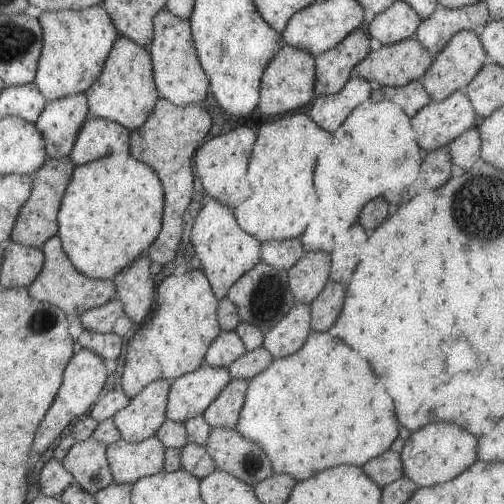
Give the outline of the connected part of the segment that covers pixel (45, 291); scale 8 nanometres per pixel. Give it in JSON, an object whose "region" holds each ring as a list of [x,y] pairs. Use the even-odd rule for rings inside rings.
{"region":[[[59,235],[50,238],[43,245],[42,251],[46,254],[46,263],[41,274],[30,286],[31,296],[35,300],[60,306],[69,316],[80,316],[90,308],[100,307],[116,298],[117,289],[113,279],[92,279],[83,274],[73,264]]]}

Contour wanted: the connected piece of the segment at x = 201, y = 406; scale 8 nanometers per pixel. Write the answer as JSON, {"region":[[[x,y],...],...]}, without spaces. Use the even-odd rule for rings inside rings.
{"region":[[[204,362],[199,368],[172,380],[165,418],[184,423],[199,416],[230,381],[227,367],[212,367]]]}

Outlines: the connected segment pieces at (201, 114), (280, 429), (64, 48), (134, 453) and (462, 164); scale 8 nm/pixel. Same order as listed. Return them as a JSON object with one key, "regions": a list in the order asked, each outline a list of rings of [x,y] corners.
{"regions":[[[[158,97],[149,118],[141,127],[130,131],[129,151],[135,160],[143,161],[155,171],[160,178],[164,192],[164,205],[162,208],[162,223],[159,234],[146,248],[145,252],[151,257],[151,262],[165,264],[171,262],[181,238],[181,215],[193,194],[193,165],[194,154],[203,138],[211,128],[211,116],[201,103],[189,103],[178,107],[169,100]]],[[[310,331],[297,352],[273,359],[267,368],[248,380],[234,429],[243,438],[259,445],[267,455],[273,473],[292,476],[296,481],[304,481],[316,472],[334,466],[361,467],[387,451],[397,438],[393,402],[383,384],[373,376],[369,364],[359,358],[357,352],[327,331]]],[[[102,4],[76,11],[37,12],[44,26],[44,49],[38,64],[36,83],[48,101],[59,100],[77,93],[85,93],[98,79],[118,31]]],[[[153,436],[138,443],[123,439],[106,445],[106,459],[115,483],[131,484],[137,479],[161,472],[164,465],[164,446]]],[[[476,126],[464,130],[459,136],[450,140],[445,149],[449,153],[450,161],[457,168],[464,171],[473,168],[477,159],[480,158],[480,136]]]]}

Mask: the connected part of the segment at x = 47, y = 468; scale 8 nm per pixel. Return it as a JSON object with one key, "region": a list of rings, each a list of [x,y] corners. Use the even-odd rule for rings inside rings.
{"region":[[[54,456],[48,461],[39,474],[39,492],[48,497],[59,497],[74,482],[76,478],[65,468],[64,461]]]}

